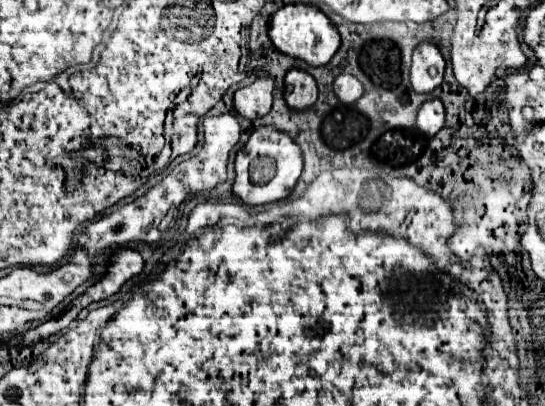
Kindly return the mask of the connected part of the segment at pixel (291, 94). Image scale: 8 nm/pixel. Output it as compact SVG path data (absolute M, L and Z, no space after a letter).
M290 69L286 73L284 99L292 109L302 111L302 109L312 107L316 97L318 97L318 89L316 89L316 81L310 73L306 73L302 69Z

